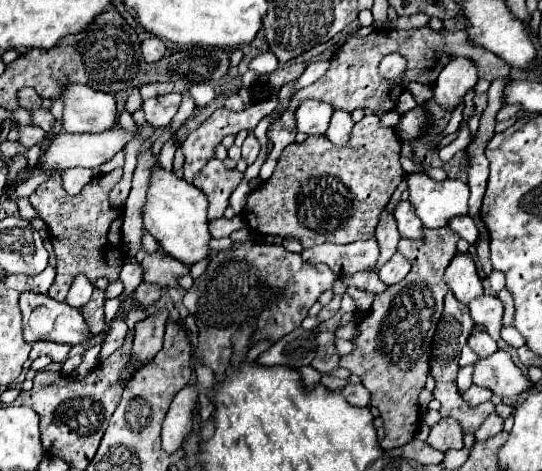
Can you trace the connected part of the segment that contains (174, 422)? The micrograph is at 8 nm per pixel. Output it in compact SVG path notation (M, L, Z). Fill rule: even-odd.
M196 384L184 386L170 404L170 410L162 426L162 448L166 452L176 452L192 430L190 414L196 406L196 396L198 396L196 390L198 390Z

